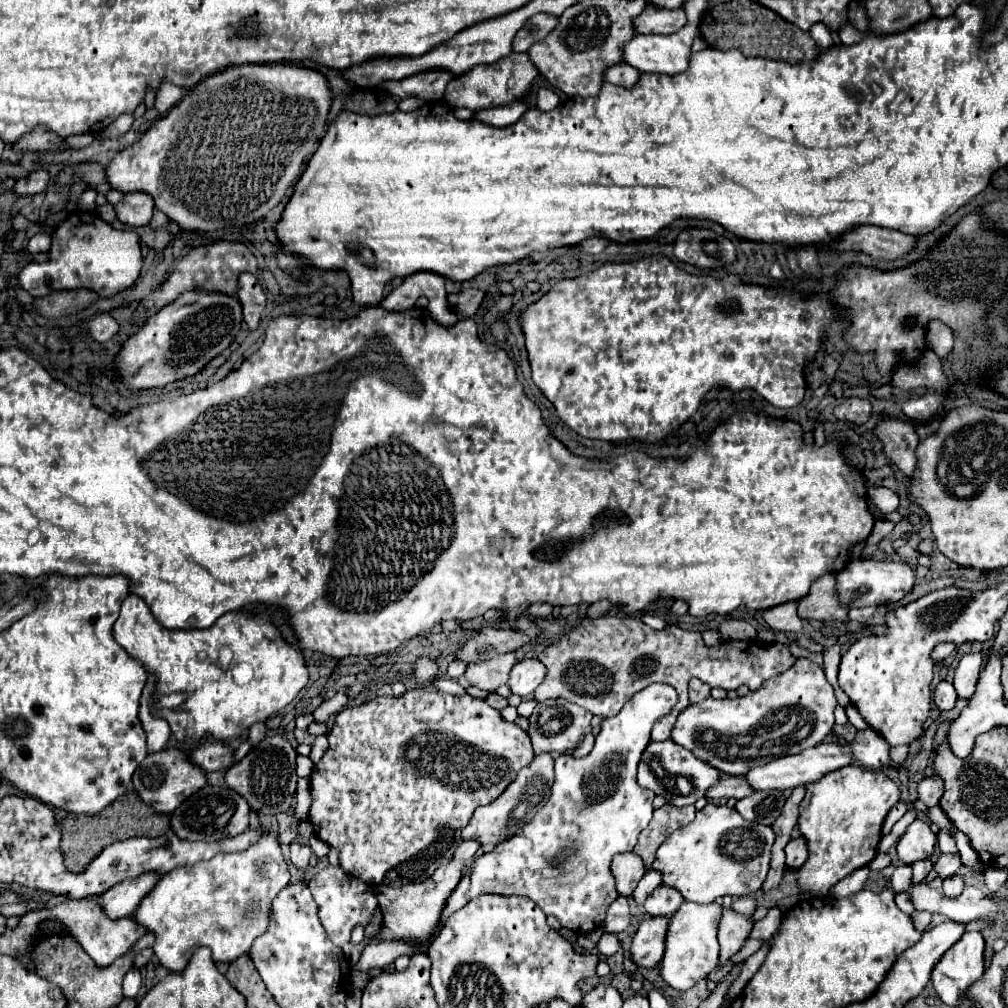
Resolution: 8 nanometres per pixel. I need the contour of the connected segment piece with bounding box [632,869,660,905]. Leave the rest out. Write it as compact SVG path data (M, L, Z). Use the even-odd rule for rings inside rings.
M650 869L650 871L642 877L642 881L636 885L634 893L632 893L632 899L636 901L636 905L644 905L646 897L648 897L658 885L660 885L660 875Z

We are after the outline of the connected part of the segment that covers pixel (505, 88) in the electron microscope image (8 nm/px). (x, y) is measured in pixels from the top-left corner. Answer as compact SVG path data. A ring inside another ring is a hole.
M510 53L502 59L498 59L492 65L476 65L472 71L454 77L444 93L444 99L452 105L452 107L468 107L472 111L478 109L486 109L486 107L494 107L494 105L506 105L510 101L516 99L524 99L532 79L538 75L536 65L530 61L528 53ZM496 97L500 97L500 101L496 101Z

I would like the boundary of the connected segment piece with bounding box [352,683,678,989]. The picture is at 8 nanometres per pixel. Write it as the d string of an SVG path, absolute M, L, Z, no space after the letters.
M652 683L646 689L638 691L622 707L622 711L618 715L602 721L602 731L596 735L596 743L594 743L594 747L588 755L584 755L584 757L574 757L572 753L558 755L556 757L556 777L554 777L552 795L550 795L548 803L536 813L536 817L530 823L526 823L518 833L514 833L514 837L508 837L506 841L500 841L494 847L492 853L484 853L474 861L472 869L464 873L460 883L454 887L454 891L446 899L446 907L444 907L444 913L440 917L438 929L432 933L430 941L410 943L410 941L400 939L400 941L382 941L382 943L366 945L362 955L360 955L360 961L356 963L358 973L354 973L352 983L358 989L364 989L364 985L368 983L368 977L366 977L364 971L368 971L372 967L390 965L400 955L428 953L430 943L438 937L446 919L452 913L456 913L458 909L462 909L470 899L478 897L478 895L484 895L484 893L528 897L546 915L556 915L560 919L562 927L578 931L578 933L588 933L588 931L594 931L594 929L602 927L606 909L618 897L614 877L612 877L612 871L610 871L612 857L616 853L624 853L624 851L634 849L640 831L650 823L652 811L654 811L652 809L654 793L638 785L636 767L638 767L638 761L640 761L644 749L650 743L650 731L652 731L654 721L660 719L662 715L670 713L670 709L676 705L676 701L678 701L676 689L672 689L666 683Z

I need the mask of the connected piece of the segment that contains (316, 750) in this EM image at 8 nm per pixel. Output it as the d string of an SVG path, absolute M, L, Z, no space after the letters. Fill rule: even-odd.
M318 735L318 737L314 739L314 743L312 743L312 751L310 751L308 757L310 757L314 763L318 763L326 751L328 751L328 739L326 739L326 735Z

